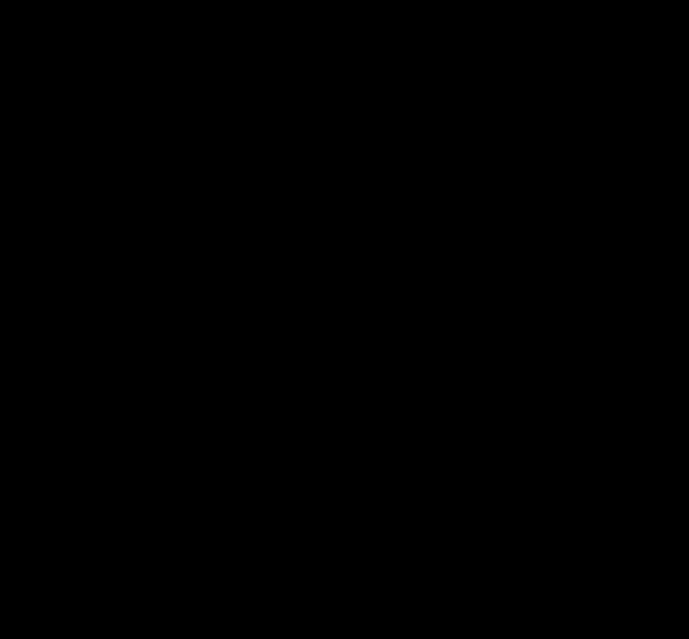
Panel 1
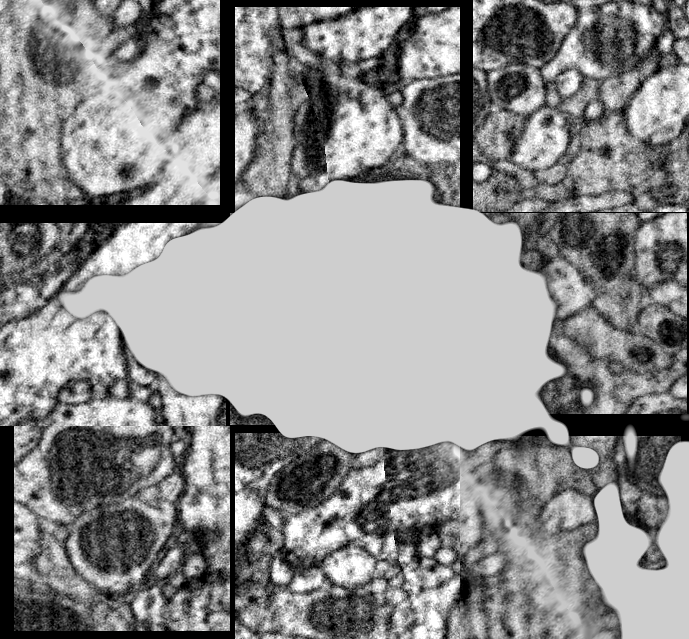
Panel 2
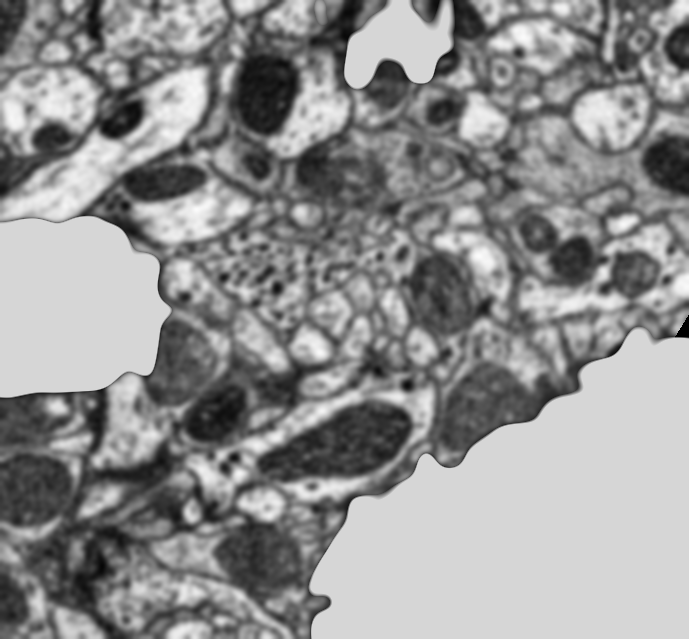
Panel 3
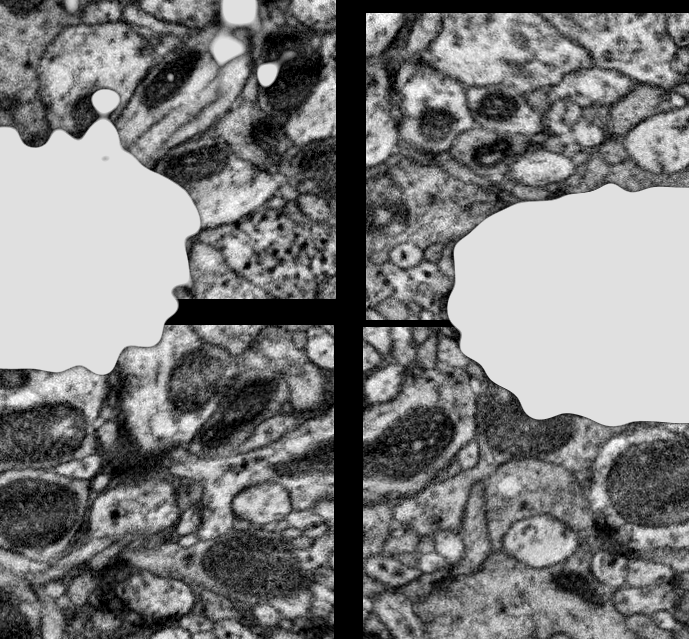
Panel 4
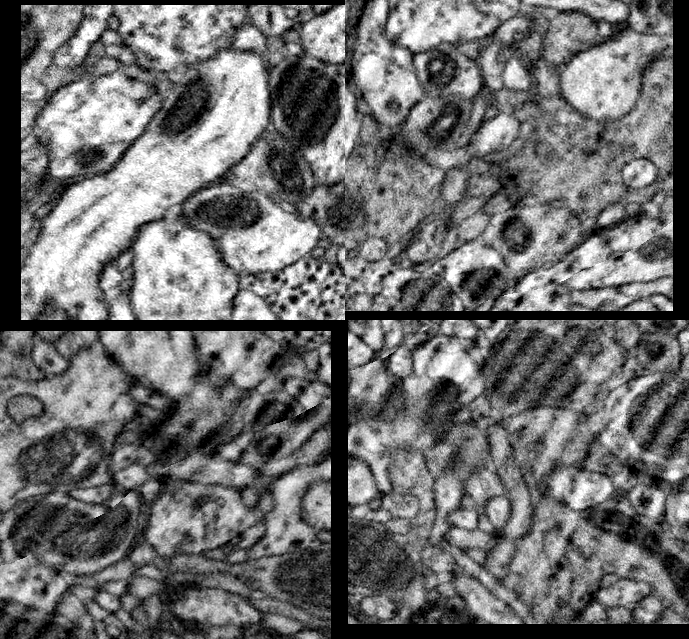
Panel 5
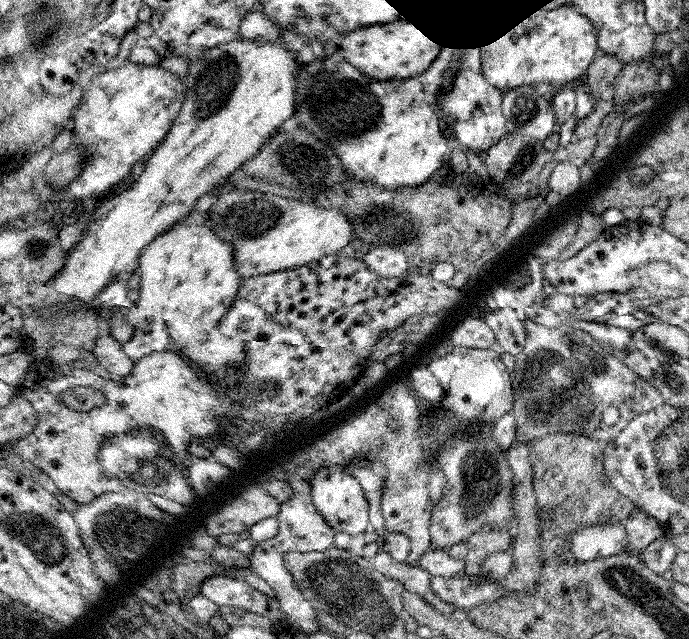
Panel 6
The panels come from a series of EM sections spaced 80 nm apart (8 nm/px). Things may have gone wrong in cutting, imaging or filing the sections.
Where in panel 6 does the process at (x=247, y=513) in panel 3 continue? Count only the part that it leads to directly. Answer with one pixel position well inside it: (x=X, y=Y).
(x=341, y=504)

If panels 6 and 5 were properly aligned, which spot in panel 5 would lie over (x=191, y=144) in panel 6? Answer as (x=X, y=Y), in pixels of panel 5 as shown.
(x=174, y=139)

